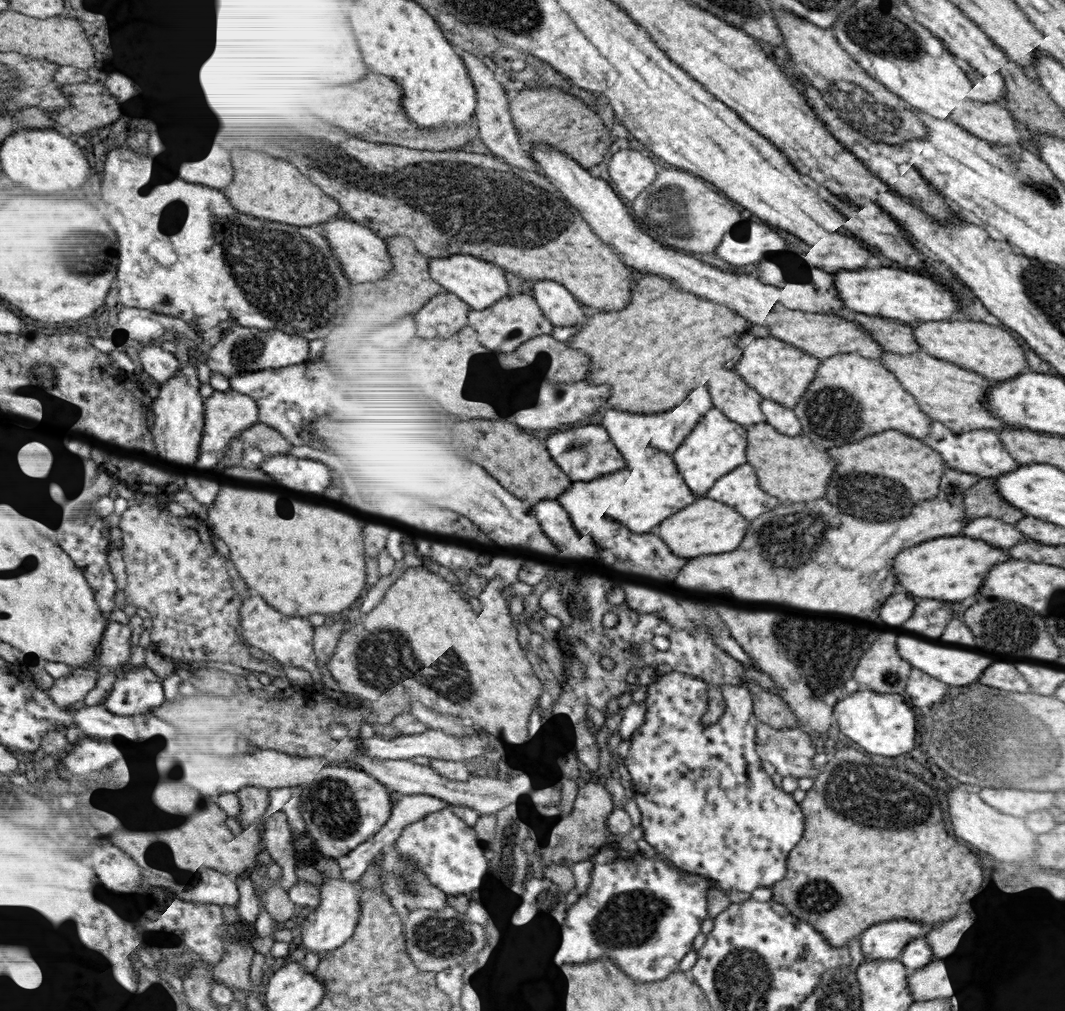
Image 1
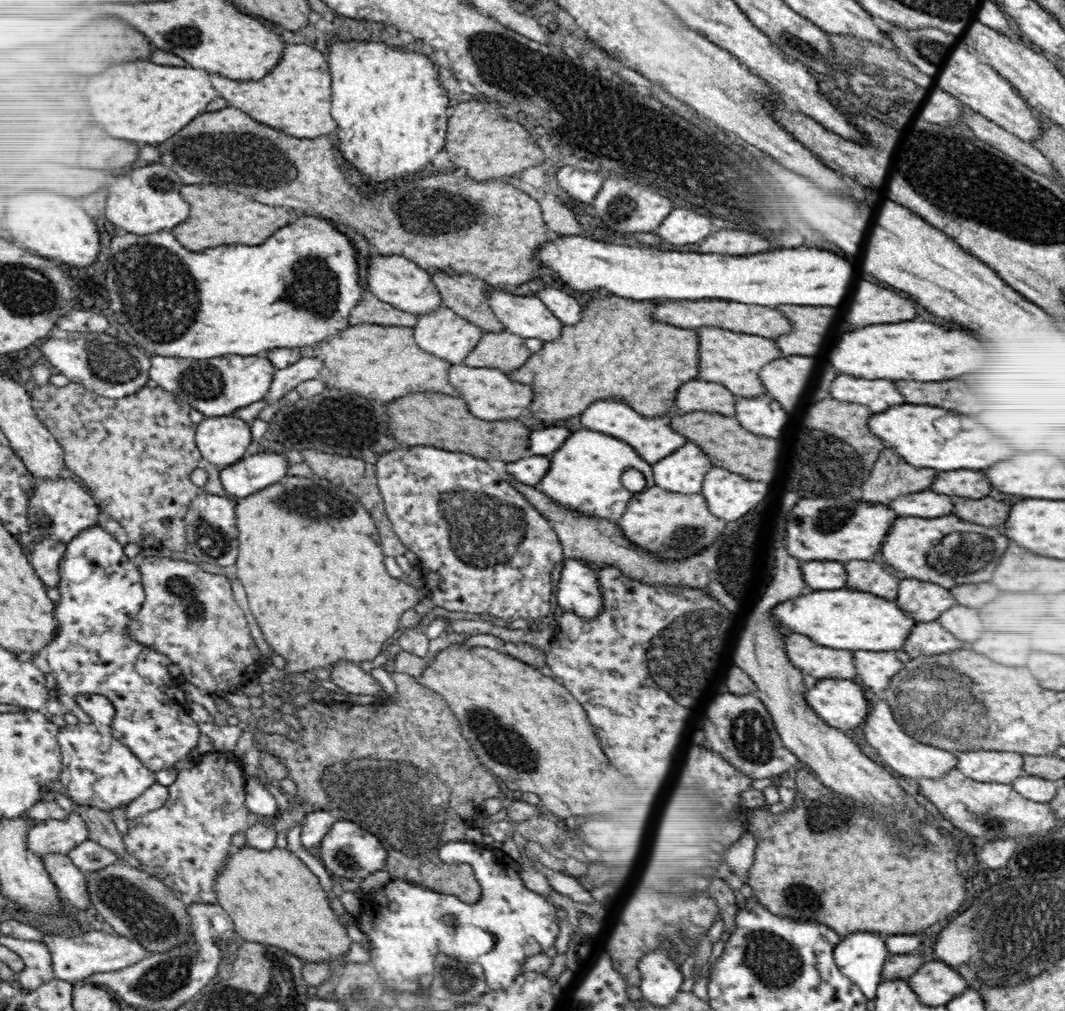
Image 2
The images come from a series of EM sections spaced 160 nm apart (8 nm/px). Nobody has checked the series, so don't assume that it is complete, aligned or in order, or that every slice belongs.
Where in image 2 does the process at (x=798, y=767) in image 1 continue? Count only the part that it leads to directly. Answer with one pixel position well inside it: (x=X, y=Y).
(x=740, y=730)

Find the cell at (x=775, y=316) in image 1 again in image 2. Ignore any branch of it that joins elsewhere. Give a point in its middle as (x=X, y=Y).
(x=751, y=320)

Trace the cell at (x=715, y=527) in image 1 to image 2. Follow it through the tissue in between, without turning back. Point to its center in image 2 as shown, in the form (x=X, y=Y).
(x=670, y=526)

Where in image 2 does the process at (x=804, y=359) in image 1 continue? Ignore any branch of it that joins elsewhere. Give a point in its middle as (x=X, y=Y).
(x=729, y=358)

